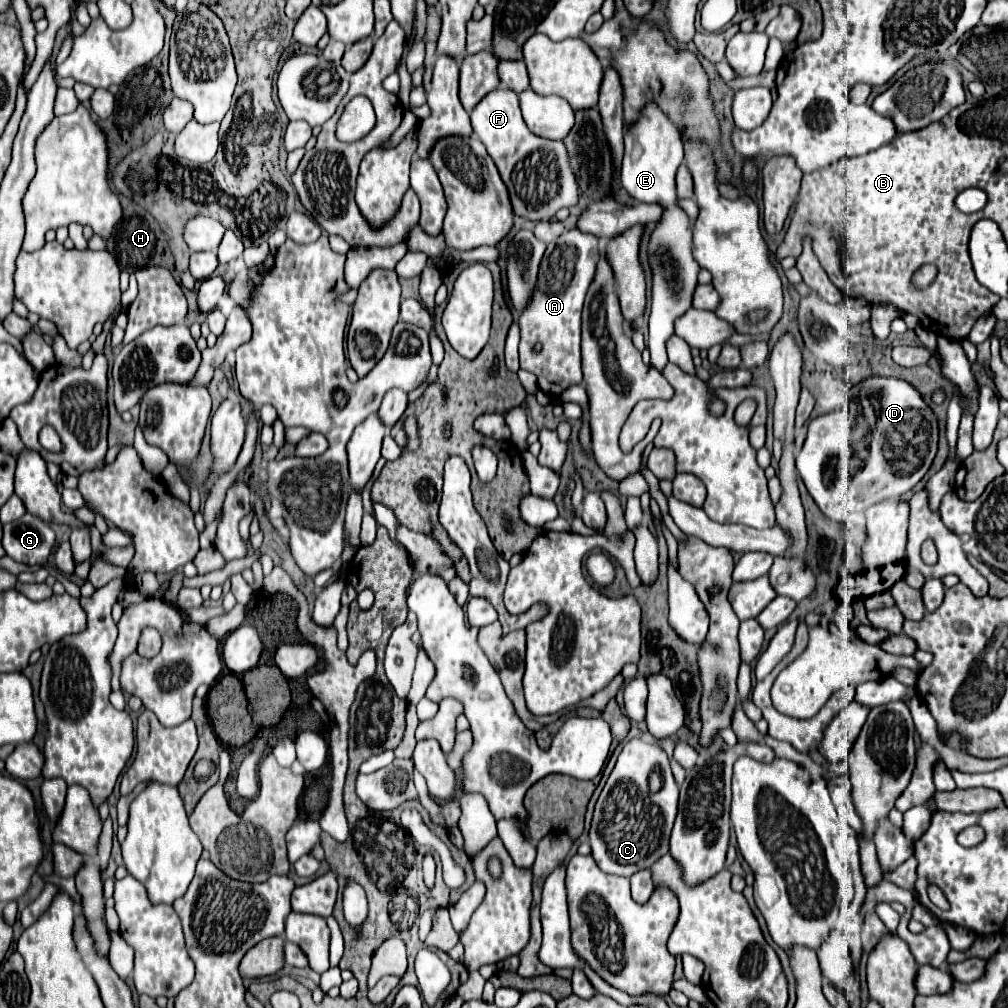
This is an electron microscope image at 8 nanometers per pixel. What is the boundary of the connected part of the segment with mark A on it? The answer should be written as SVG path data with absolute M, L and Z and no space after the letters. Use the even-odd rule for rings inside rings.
M578 229L564 231L560 239L548 245L544 259L540 263L540 275L538 275L538 287L534 295L534 303L530 303L524 313L518 317L520 325L520 369L532 371L538 377L538 387L548 393L548 397L556 399L560 391L574 383L582 383L582 371L580 371L580 315L582 315L582 303L586 297L588 283L592 281L596 259L598 259L598 237L590 233L582 233ZM536 343L542 343L542 351L536 351Z

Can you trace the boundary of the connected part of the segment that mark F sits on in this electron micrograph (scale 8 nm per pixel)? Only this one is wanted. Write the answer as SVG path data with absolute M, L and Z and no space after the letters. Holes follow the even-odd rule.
M500 61L500 81L506 89L496 89L486 95L470 113L474 133L484 143L488 155L500 171L508 187L512 211L528 221L550 221L562 207L574 207L580 201L580 185L570 165L570 155L564 141L552 141L534 135L520 113L518 95L530 89L530 77L524 61ZM512 89L512 91L508 91ZM522 161L522 165L518 165Z

